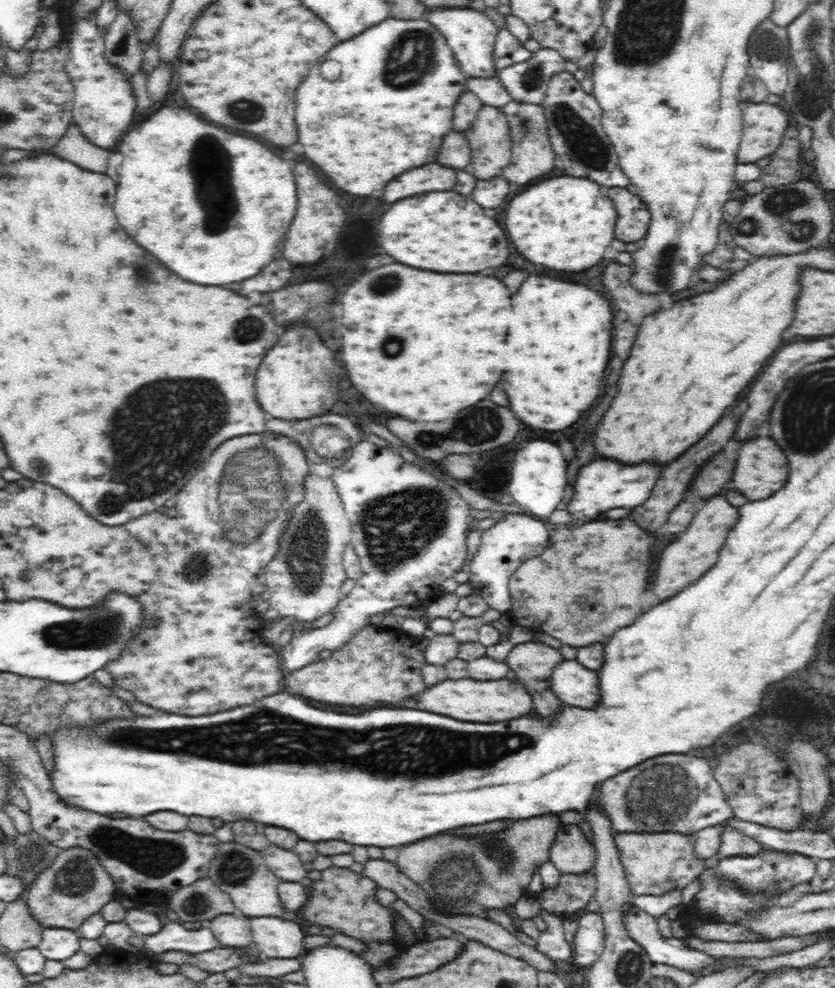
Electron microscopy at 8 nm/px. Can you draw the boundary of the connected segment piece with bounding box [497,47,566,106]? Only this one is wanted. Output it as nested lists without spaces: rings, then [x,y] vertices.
[[[542,47],[528,60],[502,68],[497,76],[514,101],[542,106],[551,78],[564,68],[562,55]]]

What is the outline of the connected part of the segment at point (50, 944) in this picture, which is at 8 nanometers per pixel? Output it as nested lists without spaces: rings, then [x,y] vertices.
[[[45,927],[37,948],[47,960],[64,962],[80,951],[78,939],[74,929]]]

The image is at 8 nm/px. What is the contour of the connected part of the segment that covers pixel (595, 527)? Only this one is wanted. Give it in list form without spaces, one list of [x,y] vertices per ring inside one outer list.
[[[604,516],[568,530],[565,526],[549,532],[549,548],[540,556],[518,566],[510,576],[508,590],[512,609],[506,614],[513,625],[525,626],[533,632],[546,632],[563,645],[585,647],[594,643],[607,643],[619,628],[634,624],[642,610],[642,596],[650,588],[650,544],[653,536],[646,535],[627,516],[624,519],[608,519]]]

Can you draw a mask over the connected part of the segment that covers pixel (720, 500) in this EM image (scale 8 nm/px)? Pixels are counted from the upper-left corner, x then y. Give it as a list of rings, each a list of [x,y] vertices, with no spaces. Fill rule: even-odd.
[[[718,495],[699,504],[699,510],[686,528],[686,532],[678,536],[676,542],[668,544],[660,554],[658,568],[655,569],[656,578],[652,586],[652,592],[658,596],[658,600],[672,598],[676,592],[686,588],[690,582],[698,580],[716,564],[720,554],[718,550],[724,546],[724,540],[729,536],[730,529],[738,518],[740,518],[738,508],[730,505],[724,496]]]

